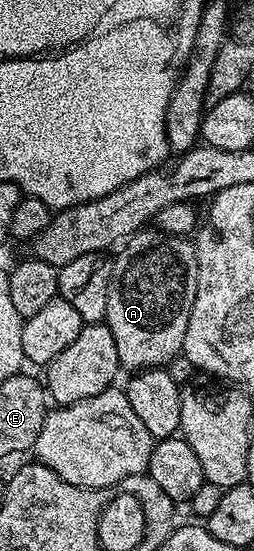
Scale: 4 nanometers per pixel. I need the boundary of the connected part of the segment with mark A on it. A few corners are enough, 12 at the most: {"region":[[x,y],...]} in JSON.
{"region":[[143,227],[112,261],[104,324],[123,370],[182,353],[190,237]]}

